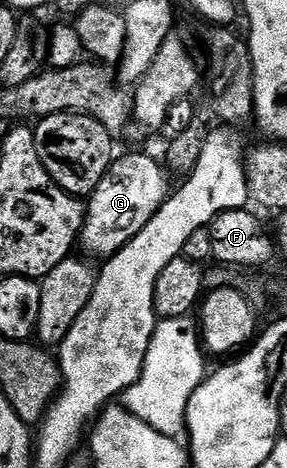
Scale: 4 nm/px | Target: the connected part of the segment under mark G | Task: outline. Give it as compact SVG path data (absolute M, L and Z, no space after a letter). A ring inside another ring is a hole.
M125 154L109 165L109 170L93 189L87 202L85 227L81 229L79 239L87 253L104 256L116 254L153 219L171 190L171 185L165 179L166 167L158 159L157 162L145 154Z

